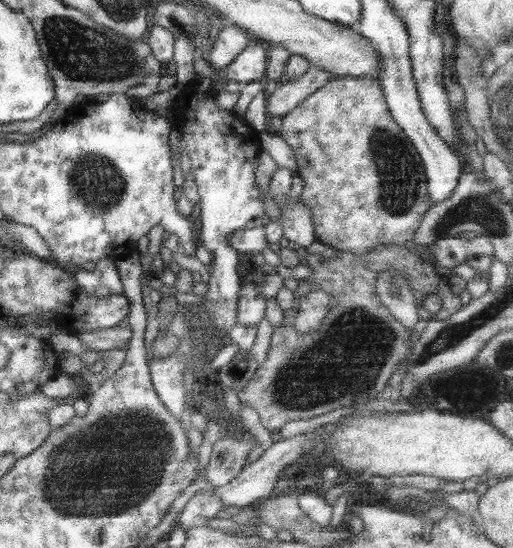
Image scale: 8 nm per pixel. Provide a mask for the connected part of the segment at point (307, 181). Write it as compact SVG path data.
M371 74L360 76L332 77L326 84L318 90L309 94L300 104L292 107L290 112L286 112L271 125L271 131L277 134L293 152L295 163L297 164L297 175L302 179L302 190L299 201L309 208L313 233L317 242L328 244L336 250L349 255L360 256L372 248L380 245L402 245L409 246L413 230L418 226L420 217L431 207L431 200L427 195L427 186L423 166L415 148L411 142L402 134L390 118L379 81Z

